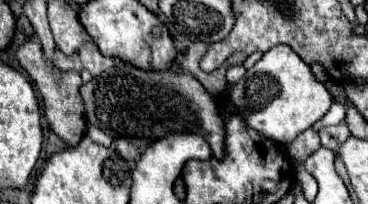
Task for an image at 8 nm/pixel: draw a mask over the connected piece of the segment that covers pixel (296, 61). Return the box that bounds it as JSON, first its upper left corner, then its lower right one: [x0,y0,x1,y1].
[227,44,333,146]

